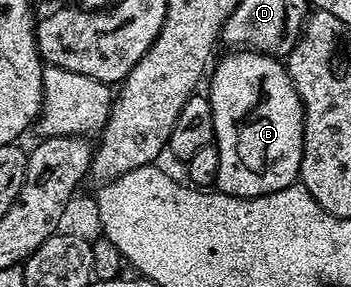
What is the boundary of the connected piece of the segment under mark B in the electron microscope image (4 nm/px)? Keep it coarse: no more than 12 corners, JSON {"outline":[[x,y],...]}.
{"outline":[[239,49],[207,89],[216,188],[294,186],[303,103],[276,56]]}

